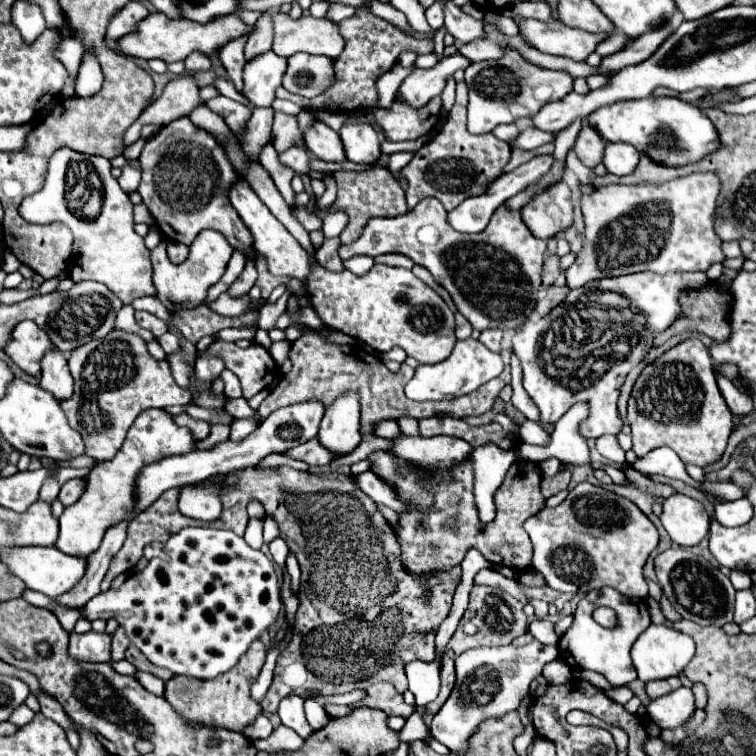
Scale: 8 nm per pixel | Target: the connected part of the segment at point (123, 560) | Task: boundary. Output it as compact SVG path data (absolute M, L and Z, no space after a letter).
M174 487L174 489L164 491L146 511L142 511L142 513L130 523L130 527L128 527L128 537L126 537L122 549L120 549L120 551L116 553L116 557L112 559L112 565L110 565L110 569L108 569L108 573L106 573L104 581L102 581L102 591L108 591L108 589L110 589L110 583L112 583L112 579L114 579L116 575L134 569L134 565L136 565L136 563L140 561L140 557L142 557L142 549L144 549L148 543L152 543L152 541L166 543L174 533L178 533L178 531L184 529L184 527L202 527L202 525L206 525L206 523L202 523L202 521L184 517L184 515L178 511L178 495L180 495L180 487Z

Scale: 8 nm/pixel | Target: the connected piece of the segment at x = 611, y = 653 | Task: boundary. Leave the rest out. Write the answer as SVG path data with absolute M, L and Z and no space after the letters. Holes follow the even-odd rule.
M602 587L596 591L590 591L580 603L574 613L574 623L572 627L562 635L558 641L558 651L560 659L568 663L570 667L578 669L590 669L602 673L612 687L622 687L630 681L636 679L636 669L630 659L630 649L636 641L636 637L650 625L650 615L648 615L648 605L642 599L628 599L622 593L618 593L612 587ZM598 607L610 607L616 611L620 625L614 629L604 629L600 627L594 619L592 613Z

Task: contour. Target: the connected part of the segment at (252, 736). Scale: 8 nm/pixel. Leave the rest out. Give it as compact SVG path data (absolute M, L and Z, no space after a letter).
M260 715L254 723L250 723L246 729L242 729L242 735L246 737L246 739L250 739L250 741L256 741L256 739L266 739L266 737L270 737L270 733L272 733L272 723L264 717L264 715Z

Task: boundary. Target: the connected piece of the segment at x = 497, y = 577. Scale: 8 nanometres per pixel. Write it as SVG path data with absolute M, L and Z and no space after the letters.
M491 568L480 570L476 575L474 582L479 585L490 585L500 589L508 589L508 593L512 593L512 595L514 595L518 601L522 601L522 603L530 601L530 599L522 593L522 589L518 587L518 581L514 581L514 579L506 579L504 575Z

